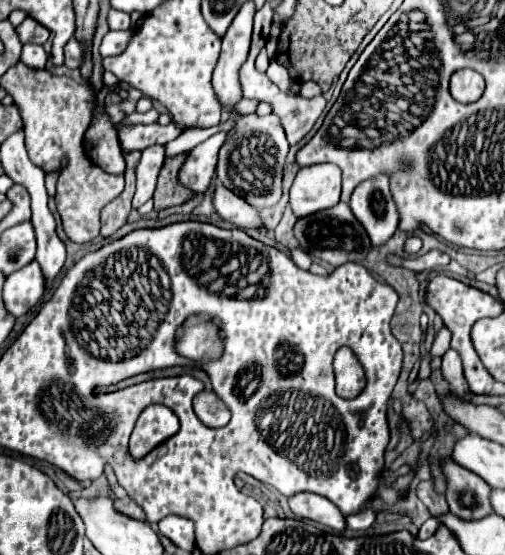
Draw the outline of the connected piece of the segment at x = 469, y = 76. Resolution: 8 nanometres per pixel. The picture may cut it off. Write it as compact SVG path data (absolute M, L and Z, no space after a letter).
M463 68L451 76L451 96L457 102L475 102L481 98L485 82L475 70Z

